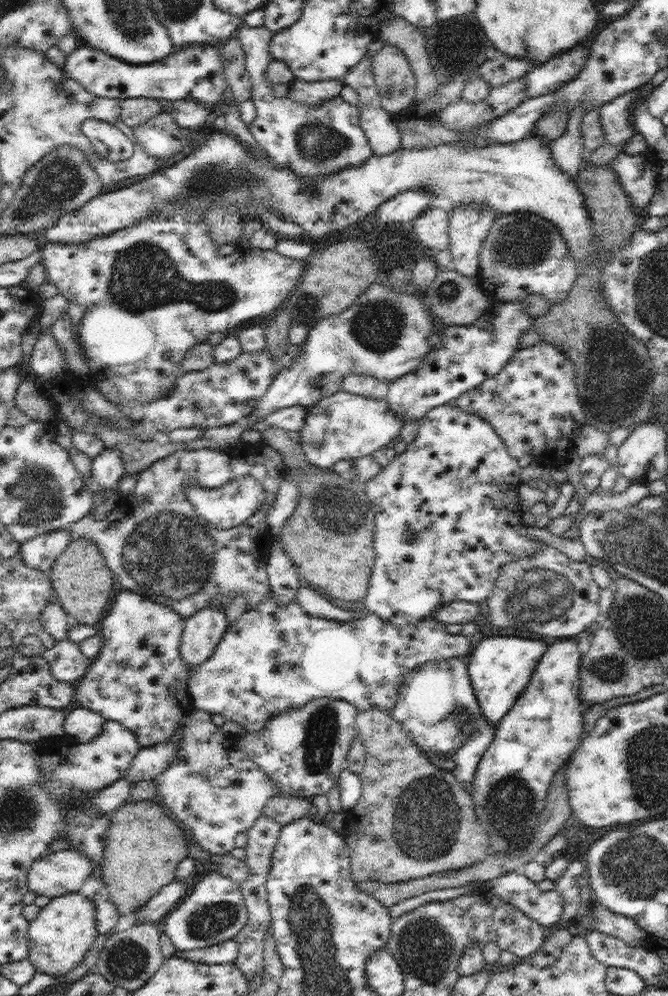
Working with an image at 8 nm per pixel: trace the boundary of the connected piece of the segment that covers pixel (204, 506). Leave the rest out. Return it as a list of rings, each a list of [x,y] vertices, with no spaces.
[[[250,475],[232,479],[232,481],[222,486],[209,489],[198,485],[198,482],[192,479],[190,483],[186,483],[184,492],[193,504],[194,511],[200,513],[201,518],[210,522],[212,526],[222,530],[234,528],[234,526],[242,524],[244,520],[248,520],[266,500],[264,487]]]

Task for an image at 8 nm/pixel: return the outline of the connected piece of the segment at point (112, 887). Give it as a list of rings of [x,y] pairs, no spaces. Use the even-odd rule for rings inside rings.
[[[156,800],[125,802],[110,814],[106,847],[102,857],[102,879],[119,916],[138,912],[150,898],[176,878],[176,866],[186,858],[188,846],[184,832],[162,810]]]

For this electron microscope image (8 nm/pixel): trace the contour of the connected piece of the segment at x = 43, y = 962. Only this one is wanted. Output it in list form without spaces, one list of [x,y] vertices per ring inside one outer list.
[[[77,892],[52,898],[44,908],[40,909],[38,918],[29,924],[29,960],[36,966],[36,971],[58,979],[58,976],[64,976],[84,960],[84,956],[88,954],[98,935],[96,906],[90,898]]]

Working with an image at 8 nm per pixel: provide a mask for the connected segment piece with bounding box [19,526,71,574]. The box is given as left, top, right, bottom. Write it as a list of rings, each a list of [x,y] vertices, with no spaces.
[[[69,526],[28,539],[21,544],[19,553],[28,567],[49,574],[54,562],[66,550],[70,541]]]

